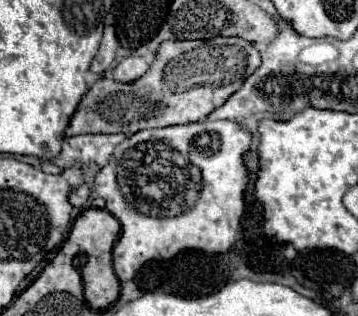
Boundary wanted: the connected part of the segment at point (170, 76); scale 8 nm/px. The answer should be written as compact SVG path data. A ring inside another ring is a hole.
M214 37L206 41L166 41L158 47L156 59L134 83L116 83L98 79L74 113L66 137L82 133L124 133L132 135L142 129L168 127L202 121L210 111L222 107L226 99L242 87L250 73L260 67L258 49L240 37Z

